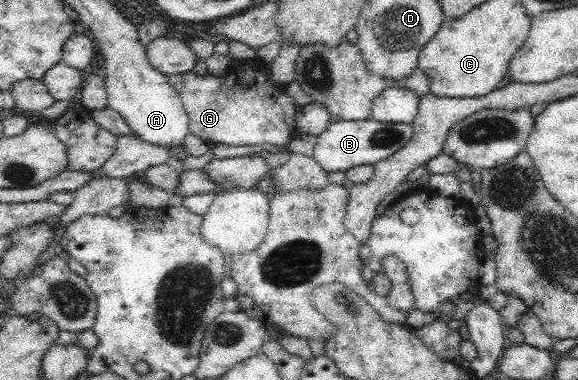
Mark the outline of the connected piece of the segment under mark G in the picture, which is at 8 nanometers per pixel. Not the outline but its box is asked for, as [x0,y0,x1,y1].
[168,59,299,154]

